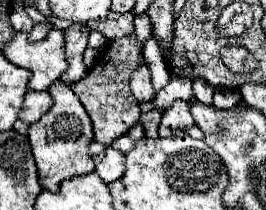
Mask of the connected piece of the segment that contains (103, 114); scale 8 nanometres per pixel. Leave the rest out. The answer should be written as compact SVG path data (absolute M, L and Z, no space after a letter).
M126 35L110 41L106 55L88 71L88 75L74 85L74 93L82 101L94 125L94 139L110 145L140 121L140 103L130 93L130 77L142 63L142 45L136 35Z

